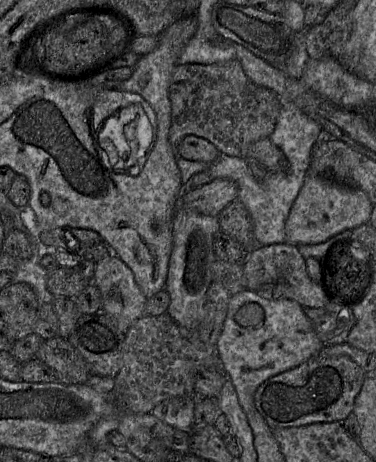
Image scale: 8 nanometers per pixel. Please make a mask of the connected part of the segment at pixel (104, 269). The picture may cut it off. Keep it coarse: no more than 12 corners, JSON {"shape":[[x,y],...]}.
{"shape":[[115,254],[96,263],[102,311],[126,334],[148,298]]}

